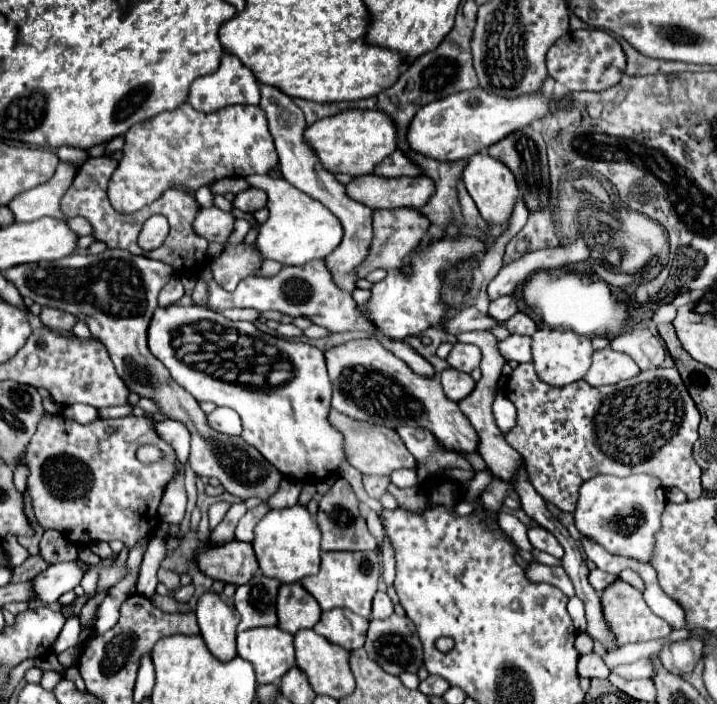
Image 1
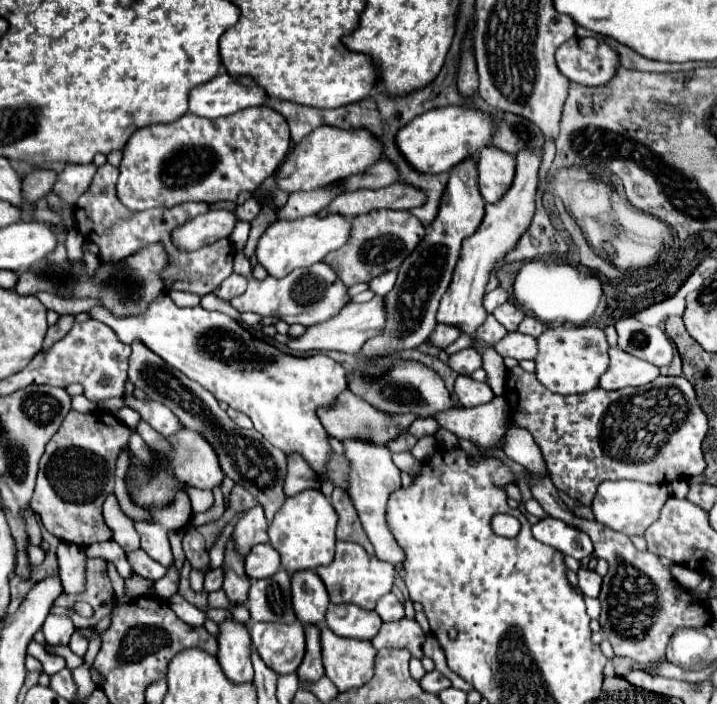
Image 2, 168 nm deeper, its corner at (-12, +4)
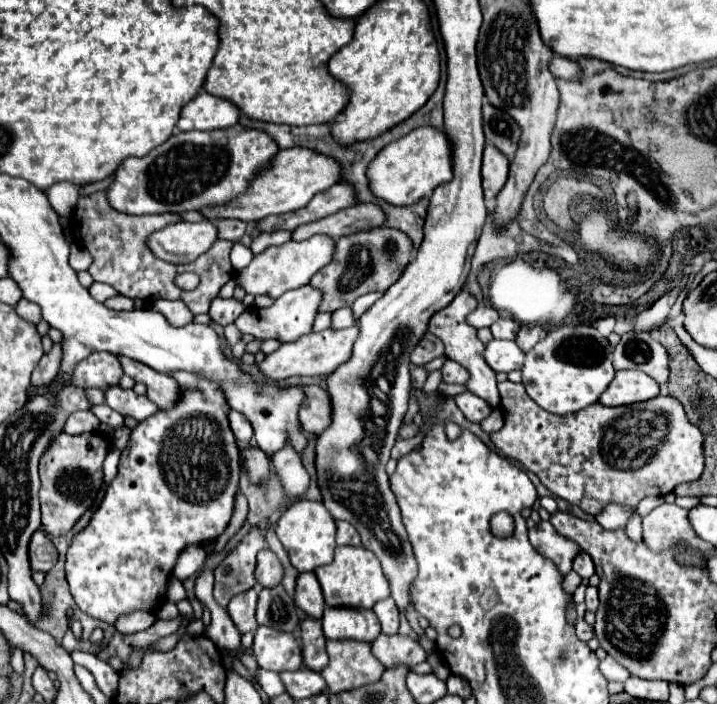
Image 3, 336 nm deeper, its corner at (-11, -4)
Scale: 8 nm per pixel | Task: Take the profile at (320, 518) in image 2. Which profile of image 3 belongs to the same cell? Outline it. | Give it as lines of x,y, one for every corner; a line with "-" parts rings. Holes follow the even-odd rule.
295,501
277,521
275,533
279,541
283,543
283,549
289,553
289,559
293,567
303,573
303,571
313,571
319,565
327,565
333,561
333,549
337,547
335,543
335,519
331,513
325,509
323,503
315,501

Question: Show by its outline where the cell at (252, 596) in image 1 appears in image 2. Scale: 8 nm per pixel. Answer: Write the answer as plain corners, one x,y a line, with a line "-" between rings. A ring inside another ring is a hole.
278,569
278,573
268,579
252,581
248,609
252,621
294,623
296,615
290,601
290,575
284,569

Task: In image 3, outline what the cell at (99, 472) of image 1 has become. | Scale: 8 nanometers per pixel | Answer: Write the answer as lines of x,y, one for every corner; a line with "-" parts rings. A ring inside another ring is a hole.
61,433
55,439
55,445
41,457
39,463
39,475
41,475
41,491
39,491
39,499
41,499
41,513
43,513
43,529
49,535
65,535
75,521
93,505
97,491
103,485
103,459
109,451
109,441
105,437
101,437
99,433
83,433
83,435
67,435

